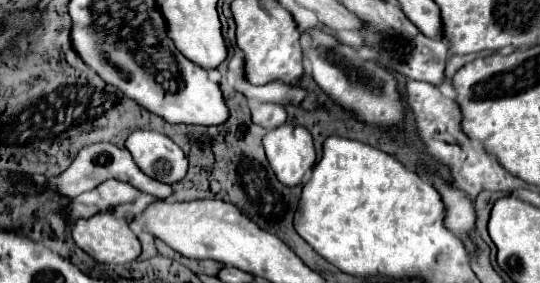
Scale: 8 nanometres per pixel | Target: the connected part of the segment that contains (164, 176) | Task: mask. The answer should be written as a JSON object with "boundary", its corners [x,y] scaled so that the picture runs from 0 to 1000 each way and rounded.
{"boundary":[[[248,463],[233,491],[233,527],[248,555],[256,597],[300,647],[326,647],[348,604],[348,562],[337,527],[307,477],[289,463]]]}

